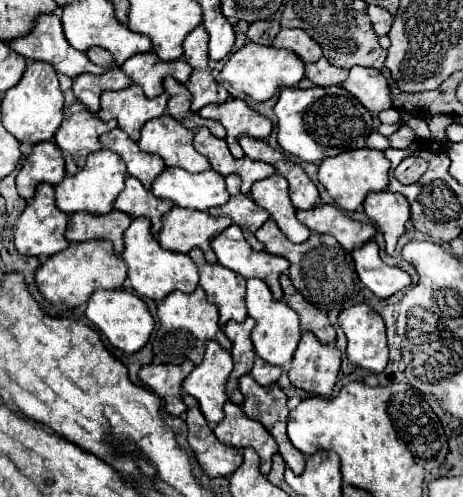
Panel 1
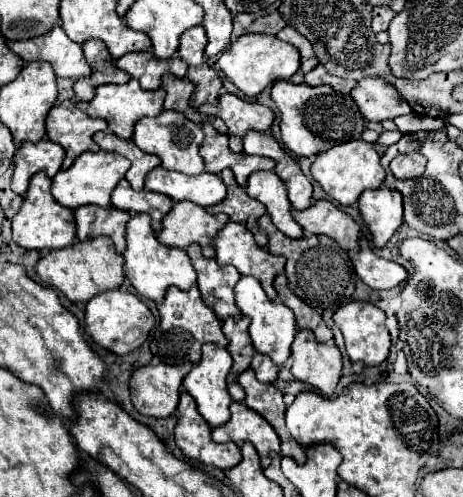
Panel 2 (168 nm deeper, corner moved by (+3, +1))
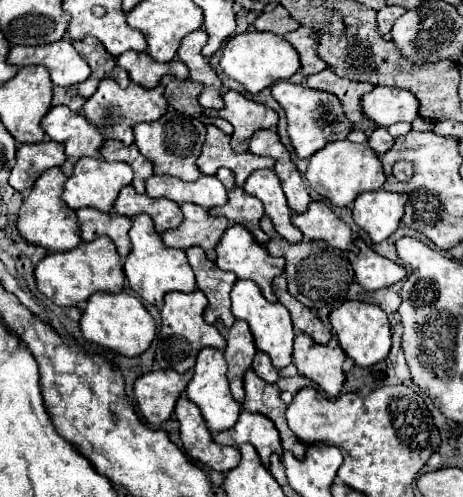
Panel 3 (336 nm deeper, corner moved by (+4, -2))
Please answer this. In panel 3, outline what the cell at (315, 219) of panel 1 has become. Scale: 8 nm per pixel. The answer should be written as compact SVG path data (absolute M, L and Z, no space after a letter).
M310 202L306 212L292 214L292 222L306 240L324 240L338 250L354 250L350 226L342 222L326 202Z

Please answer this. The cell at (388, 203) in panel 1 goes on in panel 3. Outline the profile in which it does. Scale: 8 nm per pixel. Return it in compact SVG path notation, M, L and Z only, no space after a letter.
M388 190L364 192L354 200L354 222L368 232L374 244L380 244L398 228L404 216L406 200L408 196Z

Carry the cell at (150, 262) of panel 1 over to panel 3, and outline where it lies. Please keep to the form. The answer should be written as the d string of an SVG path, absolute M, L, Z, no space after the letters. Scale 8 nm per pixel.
M138 214L132 218L132 228L130 228L130 242L132 242L132 252L128 254L124 262L124 274L128 280L128 286L148 304L162 308L162 300L166 292L192 292L196 290L196 280L192 276L192 268L188 264L186 252L168 248L160 240L160 236L154 230L152 218L148 214Z

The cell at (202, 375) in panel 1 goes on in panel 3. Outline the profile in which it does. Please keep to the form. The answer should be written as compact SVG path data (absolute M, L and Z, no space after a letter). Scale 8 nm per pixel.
M202 348L198 358L196 358L196 366L194 366L194 376L190 380L190 384L186 386L186 396L200 408L206 426L212 432L220 432L220 430L228 430L236 424L238 414L240 414L240 404L232 398L230 388L228 388L228 380L226 380L226 360L222 350L216 348Z

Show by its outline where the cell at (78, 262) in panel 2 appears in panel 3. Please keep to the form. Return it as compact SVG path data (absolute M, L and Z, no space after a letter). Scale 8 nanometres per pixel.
M100 236L92 242L80 242L68 252L48 254L40 260L34 274L38 290L58 306L78 306L96 292L120 292L124 286L122 260L108 236Z

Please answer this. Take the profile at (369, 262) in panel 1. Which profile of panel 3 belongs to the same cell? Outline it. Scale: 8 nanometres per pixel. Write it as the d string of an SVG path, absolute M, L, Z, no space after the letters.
M364 240L354 242L358 252L350 252L350 264L354 268L356 280L364 290L380 290L392 286L406 278L406 268L386 260L384 256L376 254L372 248L366 246Z

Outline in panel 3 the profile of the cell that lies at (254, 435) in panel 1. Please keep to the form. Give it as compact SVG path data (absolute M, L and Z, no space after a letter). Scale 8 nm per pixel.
M244 408L240 410L240 418L236 426L232 426L232 430L218 432L214 440L222 446L240 446L244 442L250 442L260 454L260 460L264 466L270 464L272 454L282 456L284 452L274 422L262 414L252 414Z

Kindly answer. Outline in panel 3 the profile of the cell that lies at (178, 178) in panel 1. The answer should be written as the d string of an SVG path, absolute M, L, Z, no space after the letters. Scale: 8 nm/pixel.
M150 176L146 180L146 194L150 198L168 198L176 204L192 202L210 210L228 200L226 188L216 176L200 176L196 182L182 182L174 176Z

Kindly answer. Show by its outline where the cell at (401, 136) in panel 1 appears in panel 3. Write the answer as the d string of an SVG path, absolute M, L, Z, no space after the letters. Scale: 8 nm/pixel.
M376 128L374 132L372 132L372 136L368 138L368 144L372 146L372 150L376 152L376 154L384 154L384 152L388 152L390 148L392 148L392 144L394 144L394 138L388 134L388 130L386 128Z

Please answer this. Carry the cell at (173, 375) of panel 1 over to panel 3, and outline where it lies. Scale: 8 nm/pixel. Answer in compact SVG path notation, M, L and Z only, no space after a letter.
M154 370L134 382L138 410L150 424L162 424L170 418L176 400L192 378L192 370L178 374L174 370Z

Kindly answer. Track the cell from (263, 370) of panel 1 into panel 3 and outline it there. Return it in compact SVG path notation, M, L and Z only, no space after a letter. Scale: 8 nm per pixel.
M256 352L254 356L254 362L252 362L252 368L254 372L268 384L274 384L278 380L278 370L272 366L270 362L270 356L264 354L264 352Z

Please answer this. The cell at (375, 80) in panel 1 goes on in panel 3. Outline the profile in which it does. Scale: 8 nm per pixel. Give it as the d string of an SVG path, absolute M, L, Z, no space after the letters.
M374 86L372 92L364 94L360 100L362 112L368 120L372 120L376 126L388 128L390 124L396 122L412 122L418 116L418 100L412 92L400 90L400 88L388 88L388 86Z

